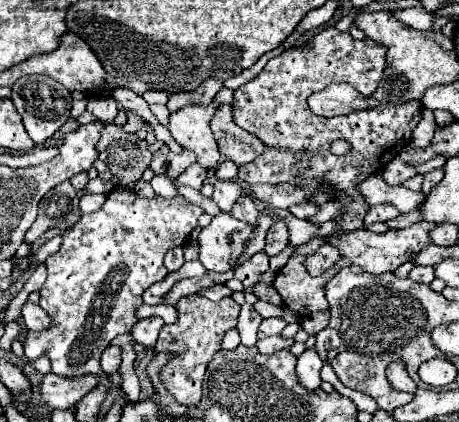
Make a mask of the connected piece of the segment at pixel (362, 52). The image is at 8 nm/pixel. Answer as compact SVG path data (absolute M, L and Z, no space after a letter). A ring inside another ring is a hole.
M326 27L322 31L318 31L308 45L304 47L294 47L294 49L286 49L282 51L282 55L274 57L268 61L268 65L262 69L260 75L256 75L252 81L244 83L242 87L238 87L234 91L234 123L238 123L242 129L248 129L250 133L254 133L262 143L266 143L270 147L270 151L266 151L264 155L260 155L260 159L256 163L260 163L258 167L252 167L252 163L240 165L238 167L238 183L252 187L252 185L260 185L260 183L268 183L268 185L278 185L278 183L296 183L300 187L306 187L308 191L308 201L314 197L314 189L316 185L326 185L330 189L334 189L334 195L346 203L344 213L338 217L338 221L342 223L342 227L338 227L334 233L344 233L344 231L354 231L362 227L362 219L368 211L368 205L362 201L360 193L356 191L356 183L360 179L364 179L366 175L372 175L376 171L384 169L384 163L392 161L408 143L410 143L410 135L412 129L418 125L420 121L420 111L422 105L418 101L410 101L410 103L402 103L402 105L390 105L390 103L382 103L374 109L364 109L364 111L354 111L350 115L342 115L342 117L318 117L310 111L306 99L316 93L322 91L324 87L328 87L328 83L350 83L360 95L370 97L378 83L382 81L386 69L386 47L372 43L370 39L362 39L356 41L350 33L340 33L334 27ZM334 139L346 139L350 141L352 149L348 155L344 157L336 157L328 151L330 143Z

